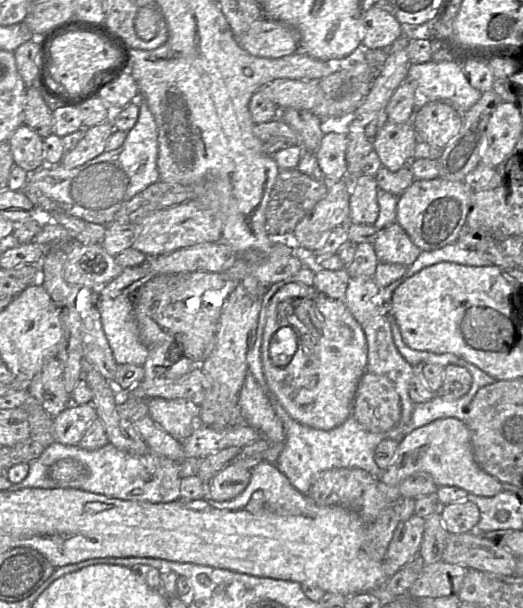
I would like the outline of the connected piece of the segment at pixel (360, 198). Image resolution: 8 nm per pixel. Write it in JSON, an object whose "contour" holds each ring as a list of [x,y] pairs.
{"contour":[[[360,174],[351,180],[349,222],[373,225],[379,215],[375,176]]]}

